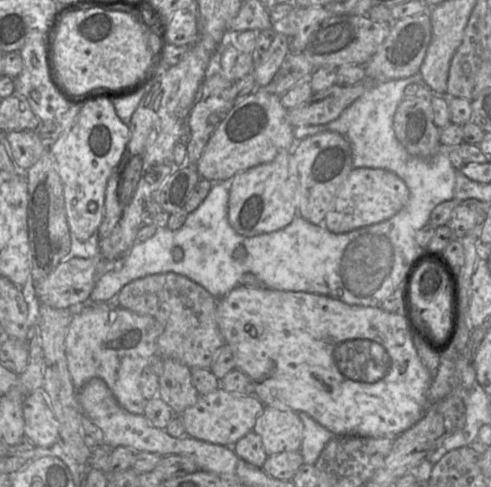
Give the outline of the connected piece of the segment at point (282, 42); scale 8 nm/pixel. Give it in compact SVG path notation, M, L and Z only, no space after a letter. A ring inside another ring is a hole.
M274 33L273 41L267 52L254 57L252 72L259 88L264 88L271 82L288 53L289 42L287 36Z

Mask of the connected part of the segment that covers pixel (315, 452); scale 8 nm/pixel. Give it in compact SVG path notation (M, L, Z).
M304 412L297 413L304 426L299 452L303 457L304 464L315 464L321 451L329 440L335 437L335 434L320 425L308 414Z

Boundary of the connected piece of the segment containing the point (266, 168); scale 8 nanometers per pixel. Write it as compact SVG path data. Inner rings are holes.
M291 150L280 151L271 162L260 164L236 174L231 179L228 221L245 237L271 233L288 226L298 215L295 176L291 174Z

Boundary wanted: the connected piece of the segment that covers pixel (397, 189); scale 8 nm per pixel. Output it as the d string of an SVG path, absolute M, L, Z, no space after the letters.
M353 167L322 225L333 233L346 233L385 221L406 205L409 195L406 183L394 172L383 168Z

